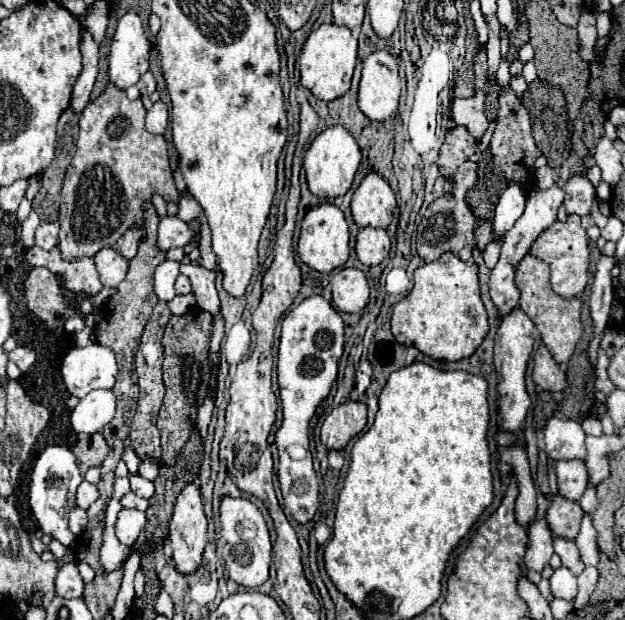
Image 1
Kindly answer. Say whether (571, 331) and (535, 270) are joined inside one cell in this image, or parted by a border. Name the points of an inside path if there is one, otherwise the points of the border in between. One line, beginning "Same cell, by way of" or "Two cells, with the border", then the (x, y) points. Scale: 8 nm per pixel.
Same cell, by way of (559, 305)

